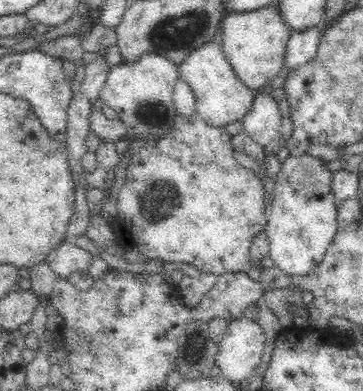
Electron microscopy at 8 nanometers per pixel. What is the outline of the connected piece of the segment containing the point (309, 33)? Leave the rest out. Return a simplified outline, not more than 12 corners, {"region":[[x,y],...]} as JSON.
{"region":[[318,24],[291,33],[284,73],[314,58],[323,30]]}

